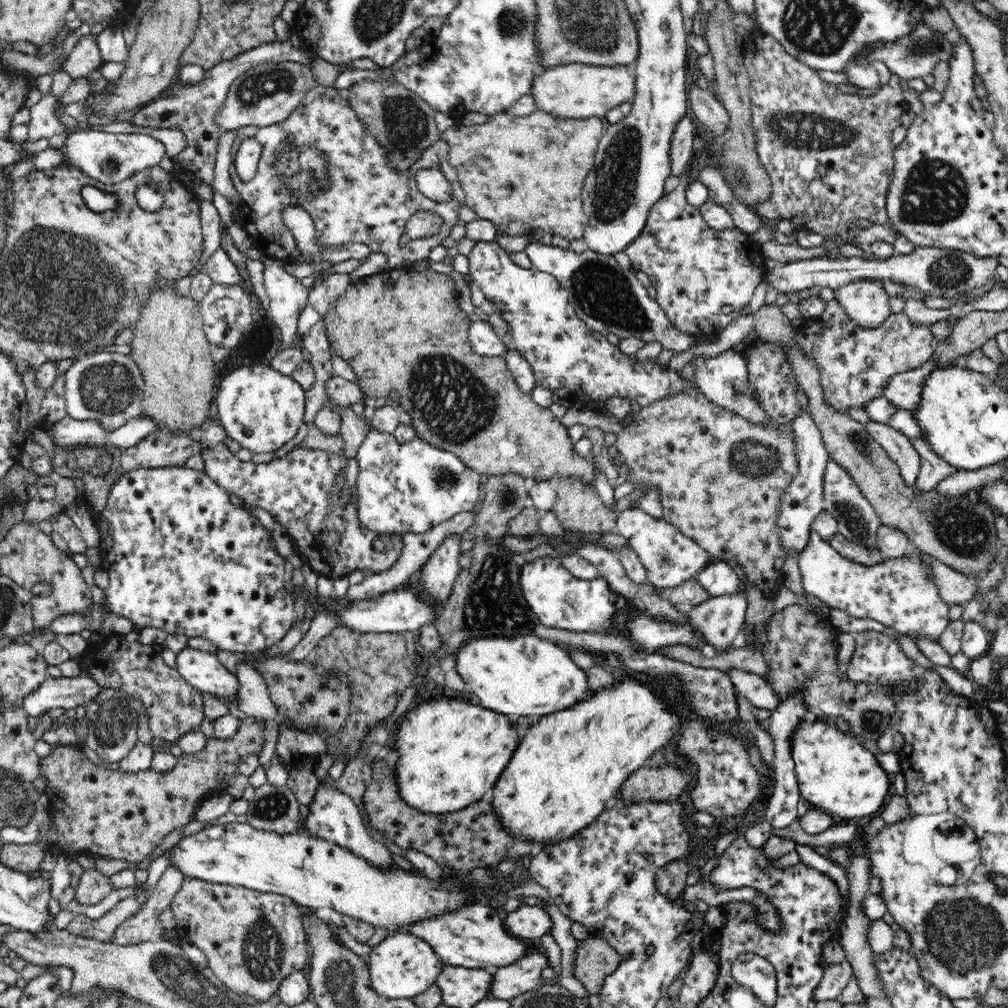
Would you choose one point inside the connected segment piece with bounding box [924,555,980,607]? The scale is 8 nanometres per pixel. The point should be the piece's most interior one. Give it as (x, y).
(954, 587)

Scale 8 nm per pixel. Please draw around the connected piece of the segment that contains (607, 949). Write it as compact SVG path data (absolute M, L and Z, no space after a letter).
M588 937L583 941L577 940L571 974L589 994L597 994L604 984L604 978L618 968L620 961L621 954L608 942Z

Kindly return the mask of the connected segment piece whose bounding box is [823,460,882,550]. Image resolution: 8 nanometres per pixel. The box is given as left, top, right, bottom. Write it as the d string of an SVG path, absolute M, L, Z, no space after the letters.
M830 460L827 463L823 480L823 497L825 498L825 509L832 514L836 521L838 533L854 544L870 549L876 547L879 550L876 542L877 532L882 524L881 518L870 501L862 494L850 473L835 461Z

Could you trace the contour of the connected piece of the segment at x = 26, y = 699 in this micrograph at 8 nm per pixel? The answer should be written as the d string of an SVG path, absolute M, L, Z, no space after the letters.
M79 677L46 679L34 692L19 698L19 705L31 717L40 717L50 709L74 709L84 706L90 698L98 696L103 688L92 678Z

